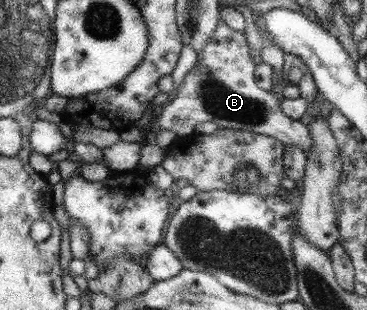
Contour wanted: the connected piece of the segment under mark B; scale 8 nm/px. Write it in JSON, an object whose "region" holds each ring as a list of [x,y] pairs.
{"region":[[[219,20],[216,24],[216,29],[209,37],[209,42],[201,49],[201,53],[196,56],[195,65],[184,76],[183,82],[176,92],[176,97],[172,101],[157,109],[157,124],[154,124],[154,128],[171,131],[178,137],[186,137],[193,133],[193,129],[198,123],[212,121],[217,127],[250,131],[277,139],[284,146],[296,146],[304,153],[311,151],[310,128],[300,124],[298,120],[290,119],[283,112],[278,98],[275,98],[271,92],[262,91],[254,85],[254,63],[248,55],[246,41],[244,41],[244,37],[240,35],[240,32],[232,31],[231,26],[228,26],[224,21]]]}

